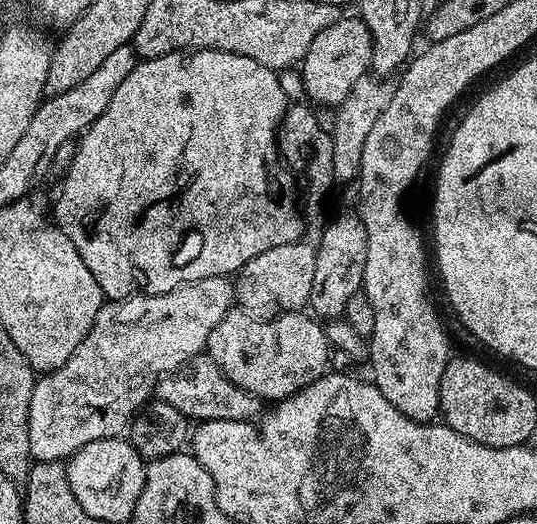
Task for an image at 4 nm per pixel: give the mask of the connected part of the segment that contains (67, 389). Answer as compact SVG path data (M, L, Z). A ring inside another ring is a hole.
M214 275L208 279L198 279L192 283L185 283L182 287L174 287L169 293L161 293L160 295L145 295L140 293L131 295L128 299L112 299L104 302L102 309L97 313L97 317L89 329L89 333L85 333L81 345L77 345L77 349L73 349L73 357L69 357L69 361L65 361L65 365L61 365L56 371L40 374L36 378L28 409L29 449L31 450L32 460L41 463L63 461L70 457L77 449L89 445L89 441L101 441L102 439L114 439L122 436L128 430L131 420L135 418L140 408L152 398L155 384L164 375L190 364L191 358L200 354L206 348L209 341L209 333L213 333L213 329L217 329L219 322L227 316L228 311L232 310L234 299L235 288L232 280L225 275Z

